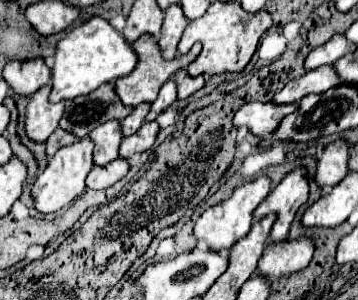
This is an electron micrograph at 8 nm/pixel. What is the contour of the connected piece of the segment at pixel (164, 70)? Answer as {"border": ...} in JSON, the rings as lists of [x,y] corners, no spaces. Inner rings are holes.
{"border":[[[141,35],[141,39],[137,39],[131,47],[133,47],[133,51],[137,51],[137,67],[135,67],[129,75],[125,75],[125,77],[121,77],[121,79],[115,81],[115,91],[117,91],[117,95],[119,95],[119,99],[121,99],[121,103],[131,105],[131,107],[135,107],[135,105],[139,105],[139,103],[153,103],[153,101],[157,99],[157,93],[159,93],[161,85],[163,85],[165,81],[169,81],[179,69],[185,69],[185,67],[187,67],[191,61],[195,61],[195,57],[201,53],[201,43],[197,43],[195,47],[191,47],[189,53],[177,55],[177,57],[171,59],[171,61],[165,61],[165,59],[161,57],[161,53],[159,53],[157,41],[155,41],[151,35]]]}

